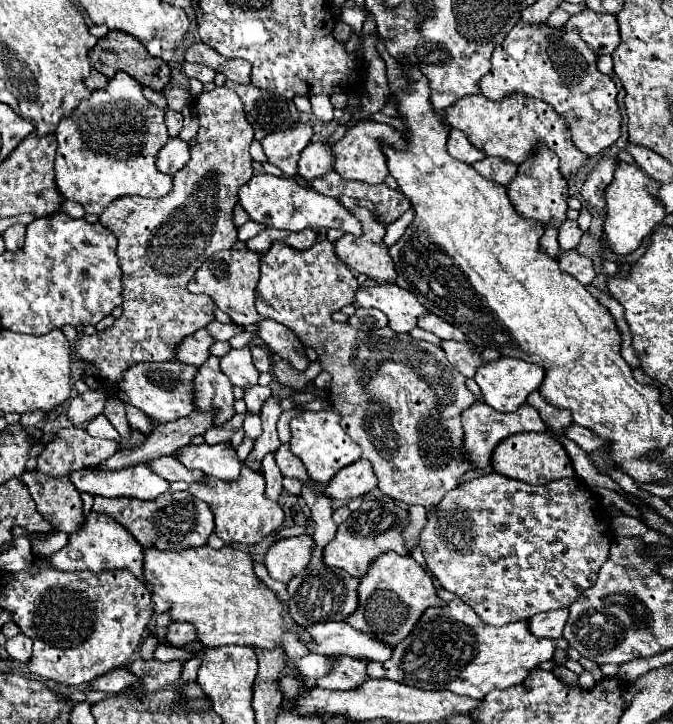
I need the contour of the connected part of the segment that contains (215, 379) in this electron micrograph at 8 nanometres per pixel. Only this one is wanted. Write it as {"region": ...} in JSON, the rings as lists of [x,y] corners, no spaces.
{"region":[[[219,357],[207,359],[195,375],[195,403],[197,411],[209,411],[209,409],[219,409],[217,419],[213,425],[221,425],[229,421],[233,413],[233,385],[227,381],[219,367]]]}

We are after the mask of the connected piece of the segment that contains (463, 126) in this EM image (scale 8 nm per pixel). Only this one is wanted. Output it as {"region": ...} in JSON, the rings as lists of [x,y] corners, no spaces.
{"region":[[[483,95],[463,97],[451,109],[445,109],[447,123],[459,131],[463,131],[469,141],[481,149],[487,157],[501,157],[513,165],[521,165],[527,161],[539,145],[549,147],[561,159],[561,173],[565,179],[573,177],[589,159],[583,151],[579,151],[571,139],[571,129],[567,129],[567,121],[559,117],[555,109],[545,105],[543,101],[535,101],[523,95],[511,95],[503,101],[491,101]]]}

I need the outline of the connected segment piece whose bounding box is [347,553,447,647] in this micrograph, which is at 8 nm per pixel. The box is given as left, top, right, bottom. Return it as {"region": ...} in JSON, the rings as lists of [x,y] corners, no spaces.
{"region":[[[385,553],[371,565],[367,575],[361,579],[359,585],[359,609],[347,619],[355,629],[363,633],[373,633],[379,641],[387,641],[389,645],[397,645],[403,641],[419,617],[425,613],[427,607],[445,607],[447,603],[437,595],[433,585],[433,577],[425,573],[425,569],[413,559],[403,557],[399,553]]]}

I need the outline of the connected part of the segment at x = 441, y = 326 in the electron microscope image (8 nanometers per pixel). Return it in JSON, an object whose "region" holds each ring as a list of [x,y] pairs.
{"region":[[[429,313],[427,317],[421,317],[419,327],[425,329],[425,331],[435,333],[441,339],[453,339],[453,341],[459,341],[459,343],[467,343],[467,337],[463,335],[463,331],[459,331],[457,327],[449,325],[447,321],[443,321],[441,317],[437,317],[433,313]]]}

